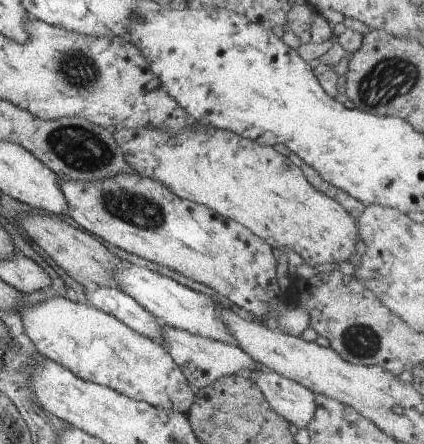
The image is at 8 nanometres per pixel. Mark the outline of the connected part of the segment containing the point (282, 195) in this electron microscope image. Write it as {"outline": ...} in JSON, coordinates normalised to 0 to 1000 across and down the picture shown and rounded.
{"outline":[[[450,282],[420,302],[392,291],[349,293],[333,286],[288,286],[264,295],[276,327],[295,349],[295,363],[330,396],[380,412],[394,430],[417,444],[479,459],[526,489],[575,507],[639,559],[665,563],[677,556],[710,574],[717,588],[738,601],[757,592],[797,595],[818,588],[840,568],[837,552],[849,541],[842,495],[811,475],[804,457],[743,426],[715,383],[691,372],[677,351],[656,345],[644,329],[616,327],[604,318],[594,318],[592,327],[590,315],[573,313],[557,300],[495,284],[474,284],[460,293],[458,282]]]}

